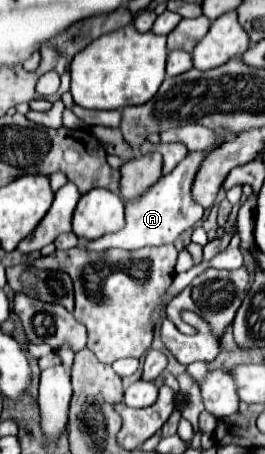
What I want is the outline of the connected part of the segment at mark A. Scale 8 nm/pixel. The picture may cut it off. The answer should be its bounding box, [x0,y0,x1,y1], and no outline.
[85,128,229,250]

